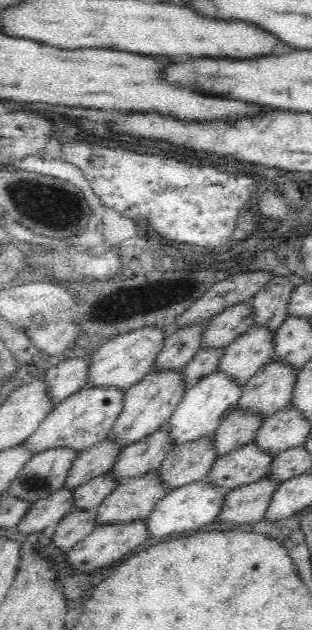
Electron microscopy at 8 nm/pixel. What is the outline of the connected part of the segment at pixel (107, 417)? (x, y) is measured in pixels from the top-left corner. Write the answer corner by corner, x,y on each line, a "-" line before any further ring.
85,387
55,406
39,424
35,433
27,437
22,444
23,448
28,449
32,455
37,455
47,449
69,448
79,453
94,447
107,439
114,421
123,409
123,399
125,399
124,390

